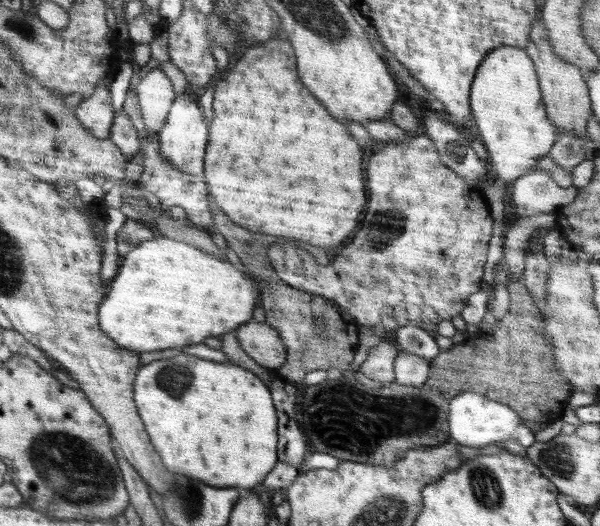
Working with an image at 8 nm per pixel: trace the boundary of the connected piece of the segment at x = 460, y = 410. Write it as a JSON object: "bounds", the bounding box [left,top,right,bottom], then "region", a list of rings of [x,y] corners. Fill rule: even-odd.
{"bounds":[448,392,535,449],"region":[[[463,392],[455,396],[448,406],[448,424],[450,438],[456,443],[463,443],[469,447],[485,447],[497,441],[514,439],[523,445],[525,449],[531,447],[535,441],[535,434],[523,424],[524,420],[520,415],[509,409],[508,405],[498,402],[496,399],[489,399],[483,394]]]}

